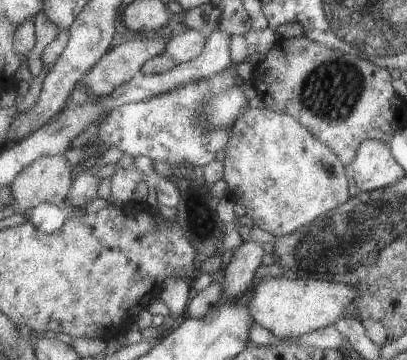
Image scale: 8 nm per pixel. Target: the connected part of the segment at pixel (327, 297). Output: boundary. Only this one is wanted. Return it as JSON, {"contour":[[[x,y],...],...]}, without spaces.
{"contour":[[[283,276],[265,277],[252,288],[251,313],[255,322],[268,329],[280,340],[298,338],[332,325],[339,325],[347,309],[361,293],[357,286],[329,280],[288,279]]]}

